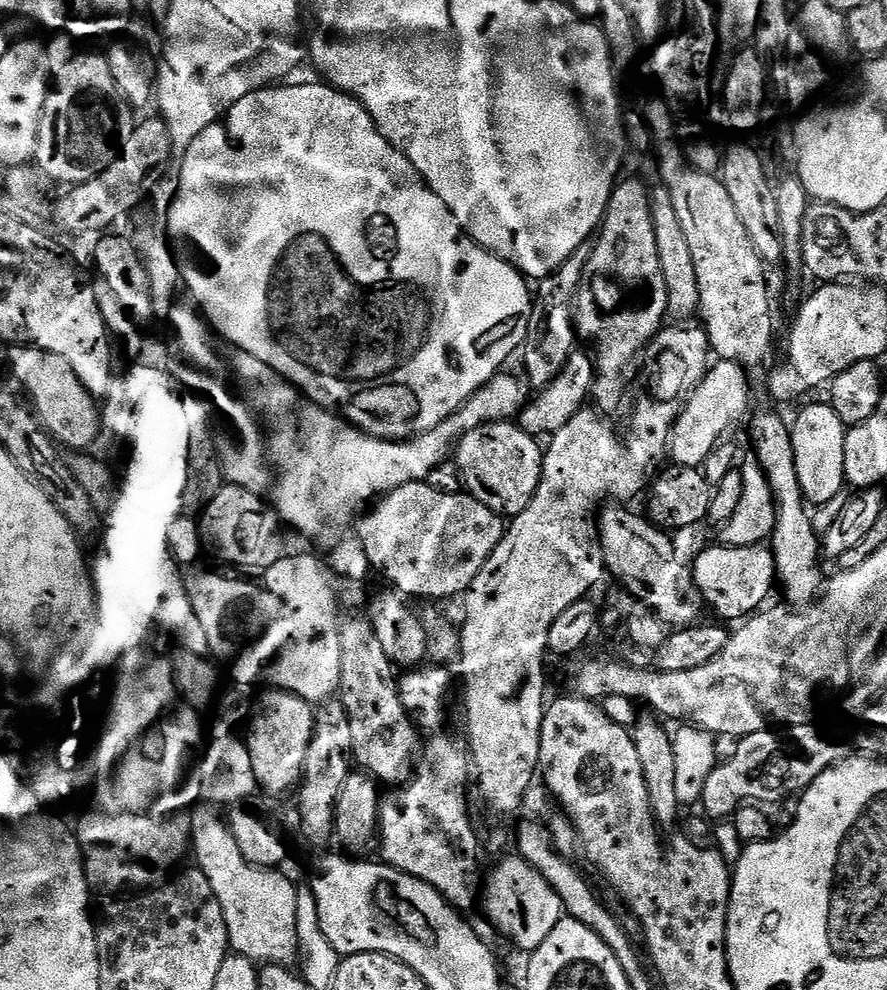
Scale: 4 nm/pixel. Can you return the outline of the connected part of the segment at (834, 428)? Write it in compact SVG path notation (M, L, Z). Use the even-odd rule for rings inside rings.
M831 403L808 404L791 421L792 441L794 442L794 462L798 466L798 482L809 505L828 504L843 488L844 463L846 450L844 449L844 433L846 426L838 418L838 414Z

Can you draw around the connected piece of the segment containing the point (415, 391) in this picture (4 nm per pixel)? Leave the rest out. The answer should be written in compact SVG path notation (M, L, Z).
M319 82L320 84L292 84L285 83L283 86L269 86L258 90L254 94L246 94L246 98L242 98L242 102L238 102L227 112L224 119L218 124L211 124L206 130L202 130L202 134L198 134L198 138L194 138L194 142L184 153L180 164L180 180L176 184L176 195L172 197L172 205L168 211L168 235L177 245L184 244L184 257L179 257L180 274L182 277L183 287L188 287L188 292L193 296L195 307L202 313L205 321L210 325L211 331L217 337L220 336L224 340L232 343L233 349L250 354L254 358L258 358L258 362L262 362L266 366L270 366L270 370L277 376L284 377L289 384L293 384L300 389L301 393L312 403L318 407L326 409L328 412L335 412L341 420L348 421L353 428L359 428L368 436L376 436L379 440L411 440L418 436L425 436L426 433L434 431L442 422L446 422L446 418L454 415L465 402L472 397L479 388L489 384L491 380L501 371L500 368L512 356L512 351L519 349L524 342L524 335L528 333L528 323L532 317L532 306L534 303L534 292L530 287L529 281L524 277L515 264L508 264L504 260L499 260L492 252L487 252L482 246L478 246L465 232L460 231L458 222L454 218L454 214L450 214L450 210L442 202L442 198L438 198L438 194L434 194L425 184L424 179L418 174L418 170L414 170L414 166L402 153L394 146L390 146L390 142L386 142L386 138L382 138L382 134L374 126L374 122L370 118L370 114L365 110L363 104L359 104L354 97L347 93L339 92L327 82Z

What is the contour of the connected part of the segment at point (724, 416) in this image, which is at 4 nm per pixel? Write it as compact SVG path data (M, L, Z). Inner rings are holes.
M720 360L709 367L700 385L684 401L684 409L672 427L672 436L668 439L667 455L672 456L671 463L678 468L700 468L704 459L725 439L731 428L745 423L750 416L748 408L749 379L745 369L732 360Z

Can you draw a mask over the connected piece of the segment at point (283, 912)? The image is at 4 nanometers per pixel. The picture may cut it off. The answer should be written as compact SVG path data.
M207 802L201 803L199 805L199 807L197 807L195 809L195 811L193 811L193 814L192 814L192 842L190 845L190 852L193 857L196 855L196 860L194 860L195 867L199 868L199 870L202 874L206 874L206 882L208 882L210 884L210 890L214 890L214 898L218 898L218 906L222 906L222 918L226 918L226 930L228 931L228 947L229 947L229 949L231 949L231 951L233 953L235 953L235 955L245 956L245 958L247 958L247 960L253 961L257 965L260 965L260 966L267 966L270 964L276 964L279 966L295 965L297 963L297 960L298 960L298 957L300 954L300 947L298 946L298 898L296 897L297 885L295 883L291 884L291 882L288 881L287 878L283 876L283 874L282 874L283 871L269 870L267 868L256 868L250 862L246 862L246 858L242 858L242 850L238 850L238 842L234 842L234 834L232 833L231 827L229 827L229 825L227 823L225 823L225 821L224 821L224 824L222 821L220 821L219 814L216 813L215 810L212 809L211 806L207 804Z

